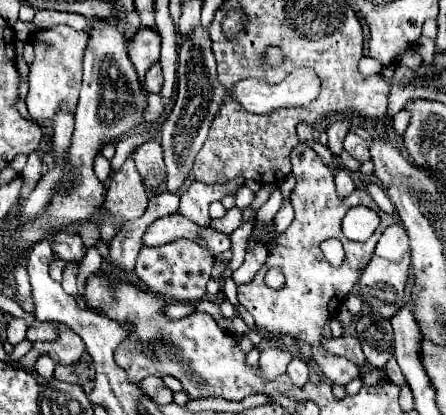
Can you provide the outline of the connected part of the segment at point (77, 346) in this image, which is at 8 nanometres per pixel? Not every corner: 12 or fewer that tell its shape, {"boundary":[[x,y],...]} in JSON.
{"boundary":[[64,324],[54,342],[34,342],[20,364],[32,370],[48,354],[62,364],[78,362],[86,350],[82,338]]}

